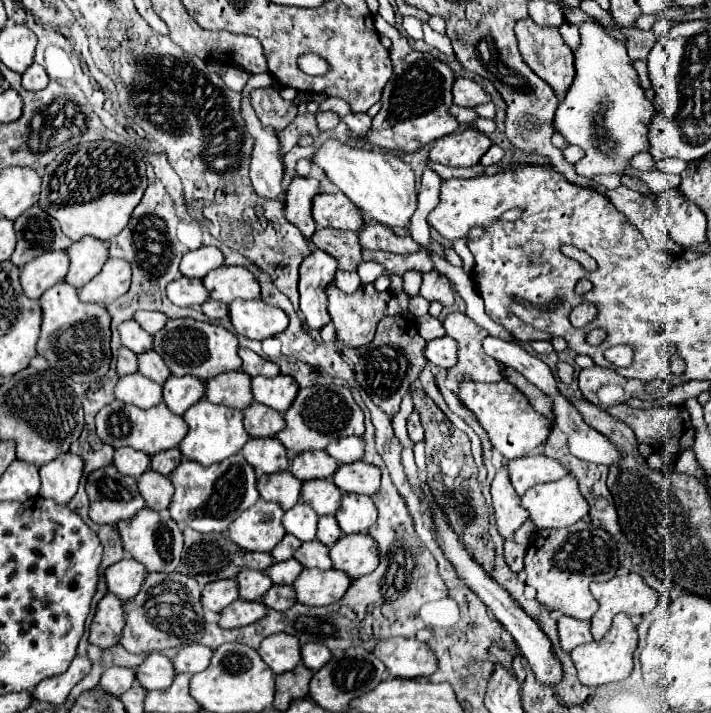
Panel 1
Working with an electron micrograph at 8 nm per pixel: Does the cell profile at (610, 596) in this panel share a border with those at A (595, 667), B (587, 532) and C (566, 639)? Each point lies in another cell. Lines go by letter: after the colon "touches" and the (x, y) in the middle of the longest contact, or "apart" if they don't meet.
A: touches (612, 622)
B: touches (593, 595)
C: touches (590, 630)

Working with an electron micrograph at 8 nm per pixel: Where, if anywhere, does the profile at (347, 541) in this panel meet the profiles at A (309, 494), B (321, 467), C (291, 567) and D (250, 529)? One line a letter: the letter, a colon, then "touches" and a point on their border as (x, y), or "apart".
A: apart
B: apart
C: apart
D: apart

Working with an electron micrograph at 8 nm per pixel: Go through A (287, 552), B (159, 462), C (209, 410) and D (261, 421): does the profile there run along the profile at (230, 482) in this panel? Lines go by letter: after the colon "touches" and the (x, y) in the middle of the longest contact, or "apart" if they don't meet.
A: apart
B: touches (176, 466)
C: touches (214, 462)
D: apart

